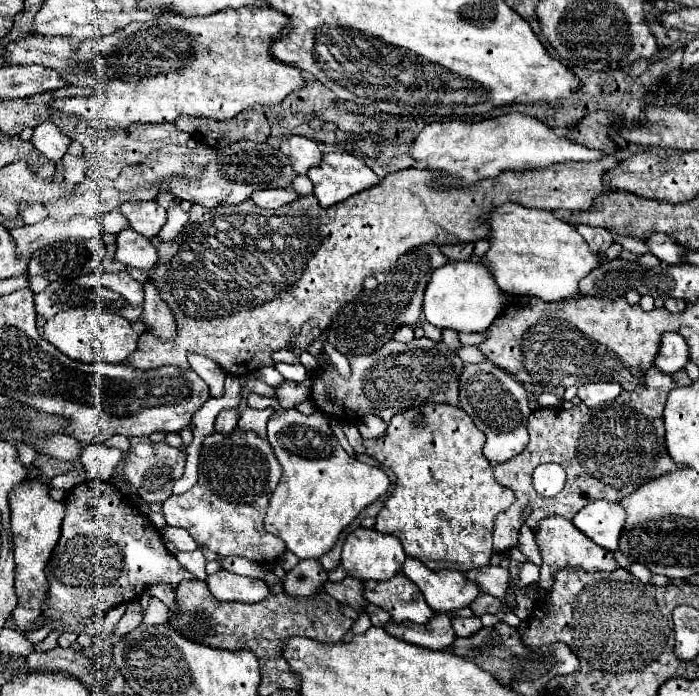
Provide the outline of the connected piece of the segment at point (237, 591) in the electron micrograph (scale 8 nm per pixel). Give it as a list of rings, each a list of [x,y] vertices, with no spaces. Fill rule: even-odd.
[[[217,570],[215,574],[209,574],[205,578],[211,594],[217,600],[223,602],[261,602],[267,594],[269,588],[263,580],[259,578],[249,578],[249,576],[239,576],[227,570]]]

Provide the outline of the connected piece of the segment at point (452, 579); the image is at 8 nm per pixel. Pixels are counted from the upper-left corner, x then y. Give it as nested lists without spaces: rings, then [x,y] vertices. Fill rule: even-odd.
[[[407,558],[401,572],[423,592],[433,612],[453,612],[465,608],[481,594],[475,582],[469,582],[457,570],[429,570],[417,558]]]

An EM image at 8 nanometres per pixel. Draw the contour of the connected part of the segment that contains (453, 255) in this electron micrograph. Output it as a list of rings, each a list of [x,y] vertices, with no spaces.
[[[447,244],[441,246],[441,252],[449,260],[469,260],[473,254],[473,244]]]

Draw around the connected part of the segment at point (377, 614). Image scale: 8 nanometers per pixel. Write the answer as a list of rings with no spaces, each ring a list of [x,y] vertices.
[[[367,604],[365,606],[365,612],[367,612],[367,616],[371,618],[371,622],[375,626],[385,626],[389,622],[389,614],[385,614],[385,610],[381,610],[381,608],[373,606],[373,604]]]

